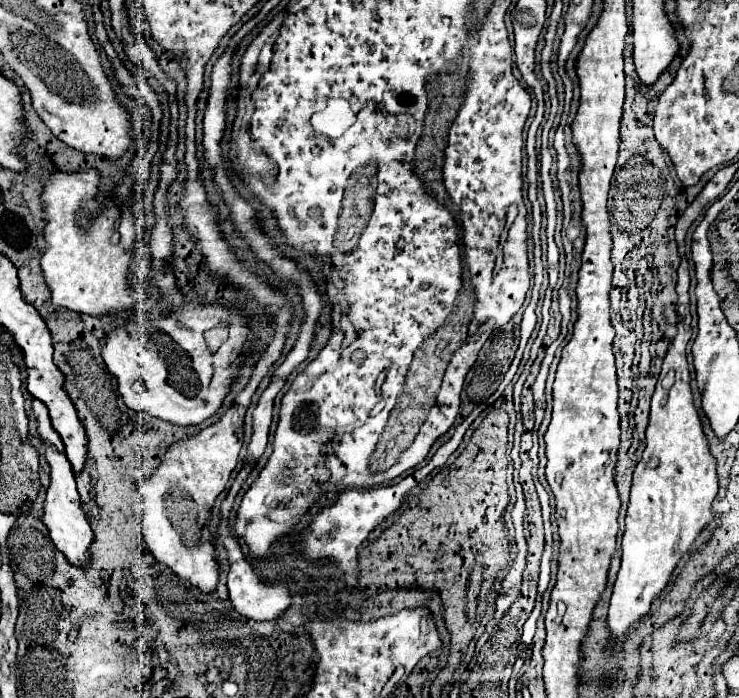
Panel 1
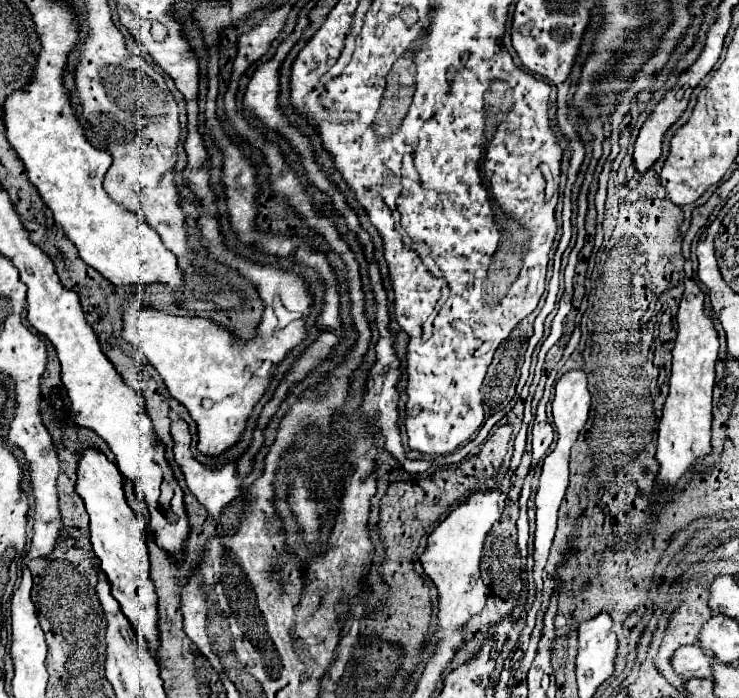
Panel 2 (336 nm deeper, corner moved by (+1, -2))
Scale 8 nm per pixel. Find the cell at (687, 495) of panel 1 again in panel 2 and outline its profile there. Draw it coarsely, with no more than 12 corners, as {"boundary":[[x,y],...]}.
{"boundary":[[686,283],[670,393],[658,427],[658,485],[712,451],[718,331]]}

